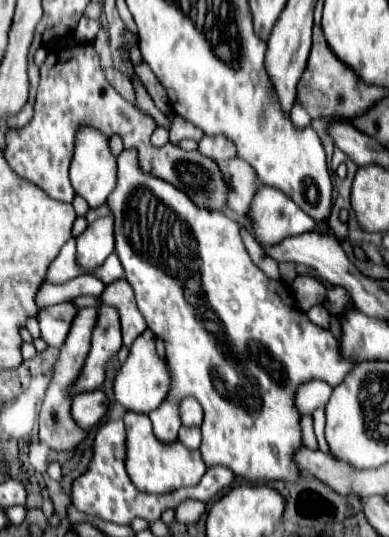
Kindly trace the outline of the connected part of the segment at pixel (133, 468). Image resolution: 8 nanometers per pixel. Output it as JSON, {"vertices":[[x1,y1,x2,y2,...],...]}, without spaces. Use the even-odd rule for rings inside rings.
{"vertices":[[133,149,123,151,117,159,117,187,109,195,107,203,115,217,115,251,123,261,125,279,135,291,135,299,139,311,147,321,147,327,155,335,161,335,161,339,165,341,167,363,173,375,169,397,159,409,151,411,149,417,133,411,124,414,123,421,127,429,127,473,131,481,147,493,169,493,179,487,197,485,205,469,213,465,223,465,231,469,235,477,251,483,297,481,303,471,299,471,293,463,293,453,301,447,295,391,303,381,311,379,326,381,334,389,343,383,345,375,351,373,351,367,355,367,357,361,341,357,339,341,333,337,331,331,309,323,307,315,297,309,293,291,285,283,269,281,265,273,257,265,253,265,241,241,239,225,235,219,229,219,223,211,199,209,183,191,175,189,167,181,163,183,163,179,145,175,137,165,137,153],[175,223,179,223,177,233,195,233,191,235,193,241,185,241,185,245,195,245,195,249,191,249,195,251,191,253,191,263,189,259,181,259,181,253,179,259,171,253,169,259,163,259,159,251,159,245,163,245,161,239,165,239,167,245,167,235,173,237],[151,261,169,261,169,265,173,267,167,269,165,265,155,265],[299,341,311,345,309,365,295,365,295,343,299,345],[187,395,197,397,205,411,205,421,201,426,201,453,189,451,179,441,175,441,182,426,177,415,177,403]]}

